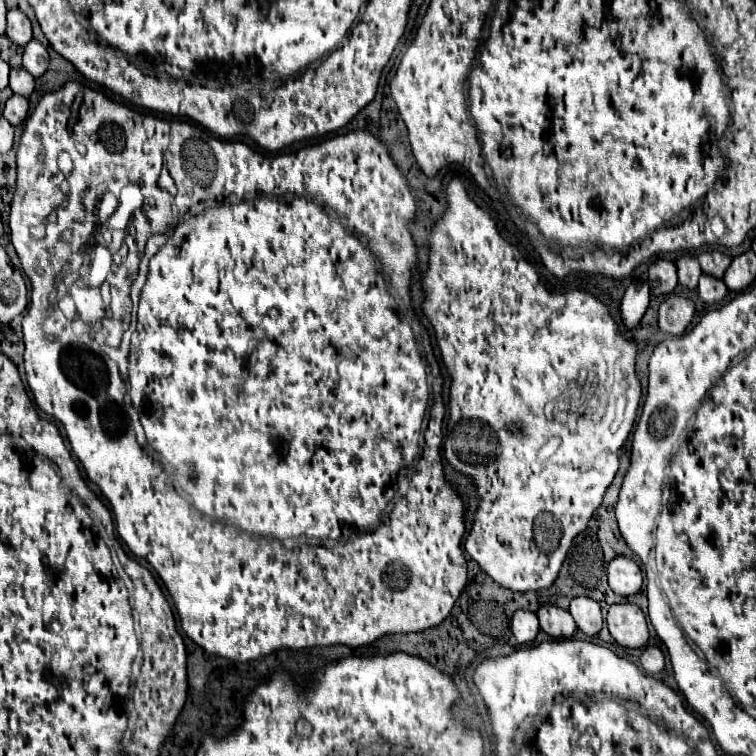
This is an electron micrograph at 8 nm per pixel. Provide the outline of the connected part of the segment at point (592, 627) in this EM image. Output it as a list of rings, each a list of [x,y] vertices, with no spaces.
[[[575,597],[571,601],[569,613],[573,615],[577,627],[587,635],[587,637],[595,637],[601,627],[603,627],[603,617],[601,617],[601,607],[595,599],[591,597]]]

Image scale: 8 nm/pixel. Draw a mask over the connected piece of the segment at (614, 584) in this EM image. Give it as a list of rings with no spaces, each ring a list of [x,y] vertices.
[[[615,557],[607,567],[609,587],[617,595],[635,595],[643,585],[643,573],[639,565],[629,557]]]

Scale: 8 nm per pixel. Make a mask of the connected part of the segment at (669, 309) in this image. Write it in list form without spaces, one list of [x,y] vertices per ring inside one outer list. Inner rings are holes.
[[[669,295],[659,307],[659,327],[669,335],[681,335],[695,313],[695,303],[681,295]]]

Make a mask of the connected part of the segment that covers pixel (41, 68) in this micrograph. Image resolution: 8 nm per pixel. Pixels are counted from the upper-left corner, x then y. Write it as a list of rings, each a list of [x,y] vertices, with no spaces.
[[[29,41],[23,53],[23,69],[27,69],[33,77],[41,77],[47,71],[49,65],[49,53],[47,49],[37,41]]]

